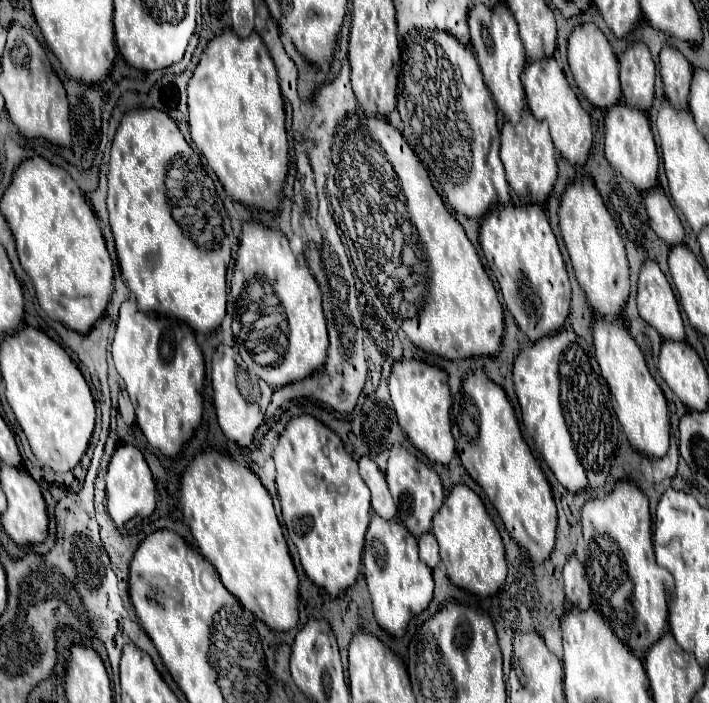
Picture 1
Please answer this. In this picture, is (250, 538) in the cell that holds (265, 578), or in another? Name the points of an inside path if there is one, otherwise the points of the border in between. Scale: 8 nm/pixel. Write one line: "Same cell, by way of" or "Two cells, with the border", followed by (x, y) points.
Same cell, by way of (257, 559)

